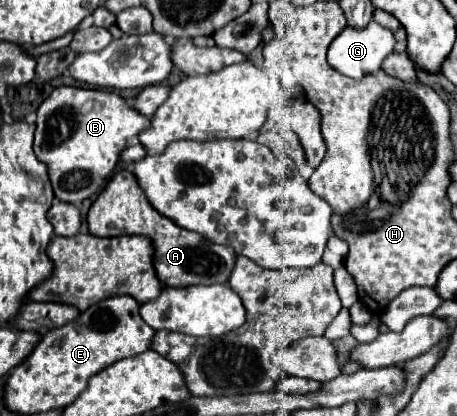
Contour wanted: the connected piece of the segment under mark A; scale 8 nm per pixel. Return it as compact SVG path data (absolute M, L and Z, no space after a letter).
M119 171L101 191L101 195L93 201L87 213L89 231L93 235L109 237L109 235L147 235L155 245L155 271L159 281L165 287L189 287L189 285L213 285L227 283L231 271L235 267L235 251L207 241L195 231L181 229L177 223L157 213L149 199L145 197L137 177L133 171Z

